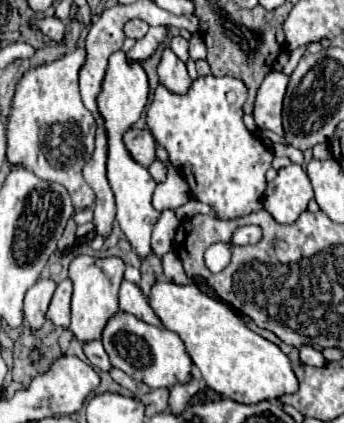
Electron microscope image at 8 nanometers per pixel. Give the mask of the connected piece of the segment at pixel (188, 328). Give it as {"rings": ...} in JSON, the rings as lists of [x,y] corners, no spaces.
{"rings":[[[158,280],[150,290],[148,304],[164,328],[182,338],[202,378],[218,394],[240,404],[256,404],[298,390],[298,380],[288,356],[276,344],[252,332],[228,304],[206,296],[196,284],[182,286],[172,280]]]}

